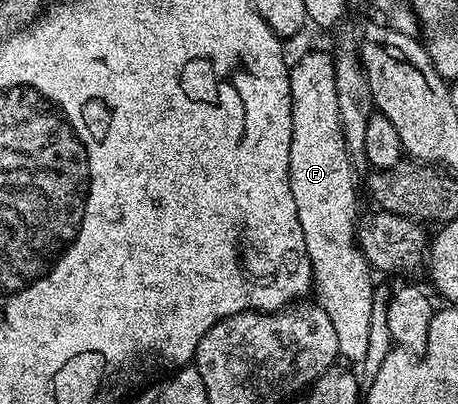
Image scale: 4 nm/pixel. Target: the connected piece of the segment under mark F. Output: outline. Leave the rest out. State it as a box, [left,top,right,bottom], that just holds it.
[289,51,376,362]

